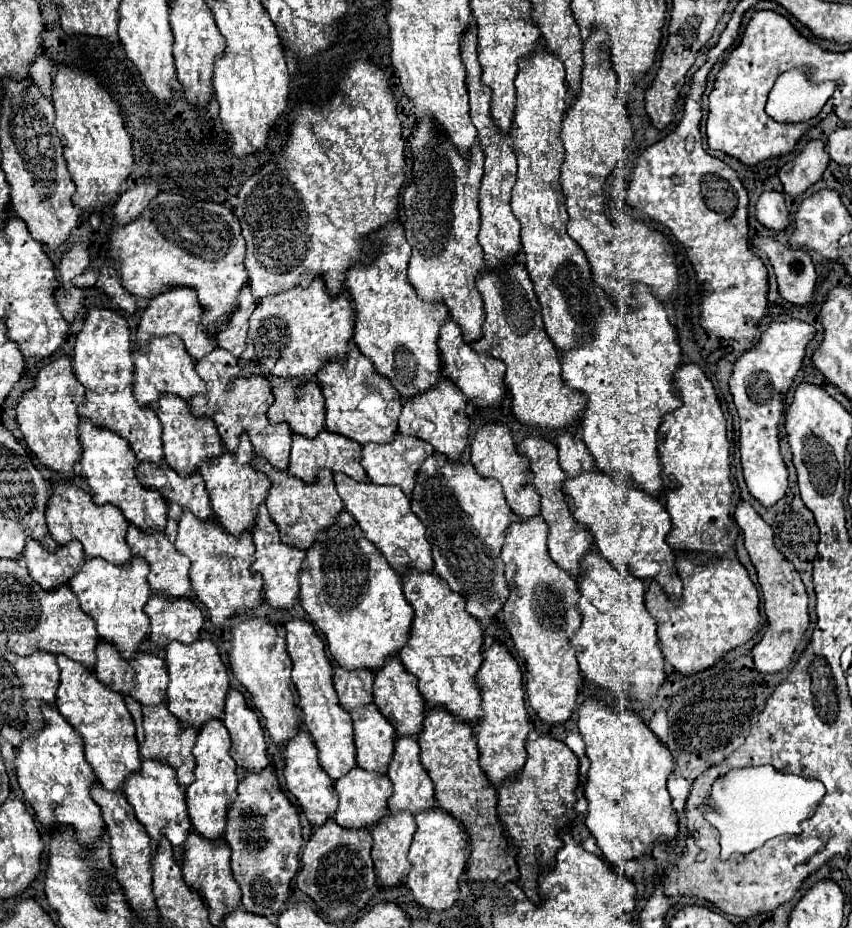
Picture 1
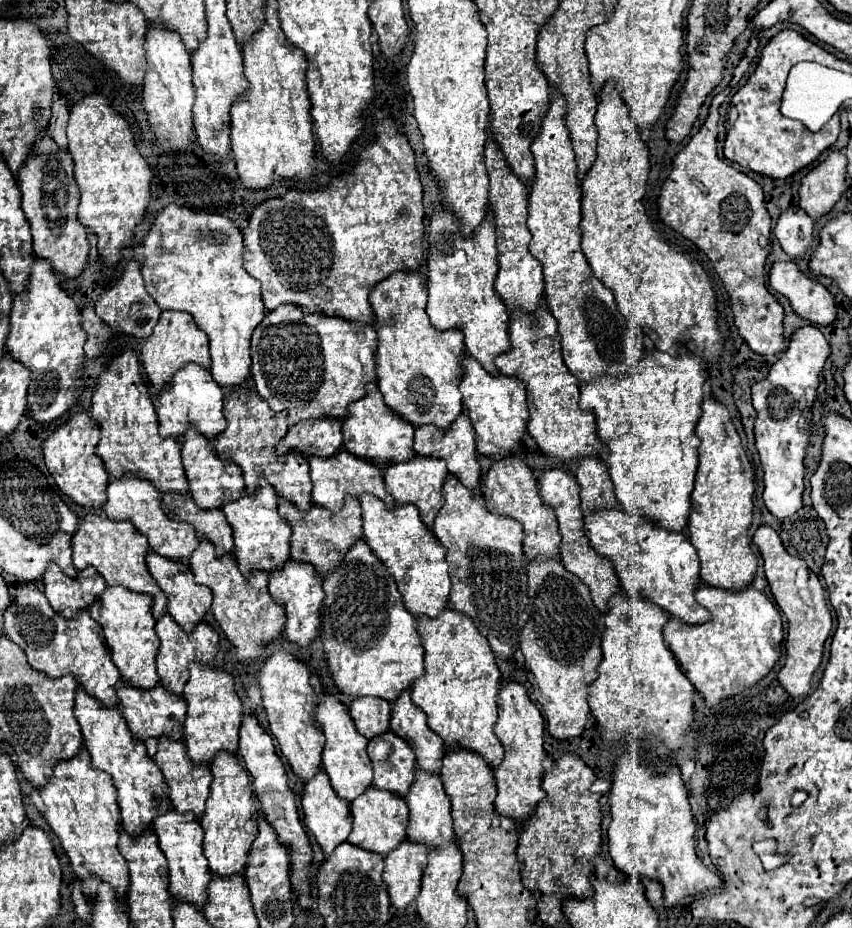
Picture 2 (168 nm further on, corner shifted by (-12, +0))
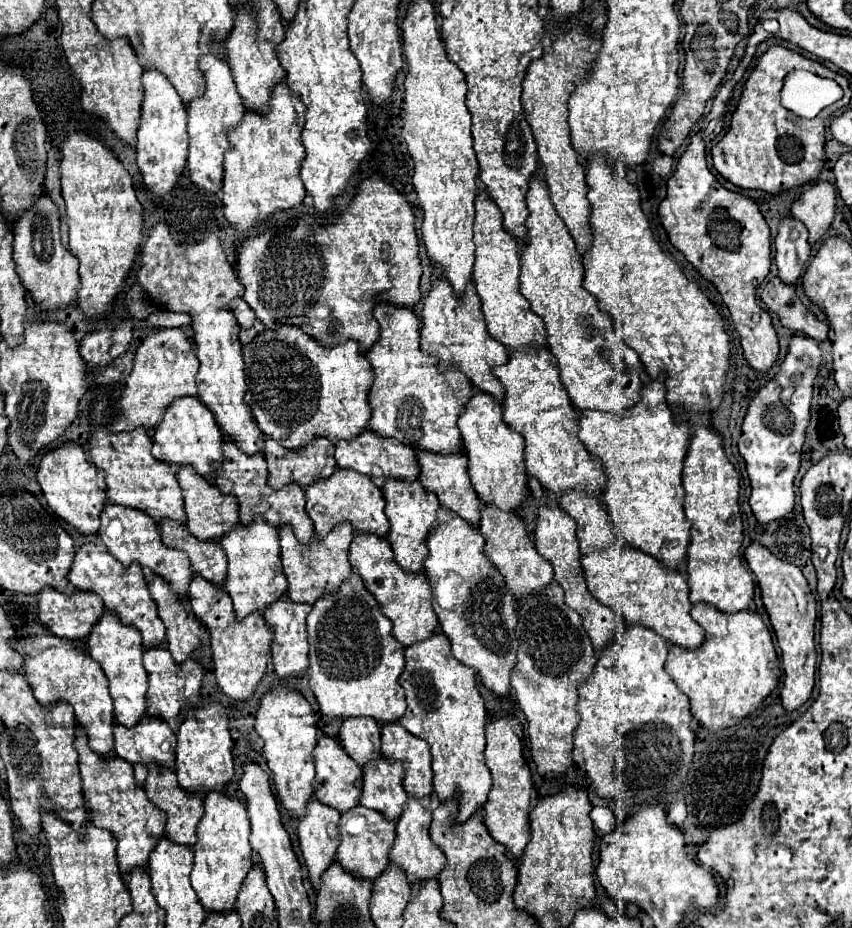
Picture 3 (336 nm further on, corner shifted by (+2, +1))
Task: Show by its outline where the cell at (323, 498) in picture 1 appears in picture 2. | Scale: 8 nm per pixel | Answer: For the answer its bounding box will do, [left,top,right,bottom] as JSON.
[278,496,362,574]

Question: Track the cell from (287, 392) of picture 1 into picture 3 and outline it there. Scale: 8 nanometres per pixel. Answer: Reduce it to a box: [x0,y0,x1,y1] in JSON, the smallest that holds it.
[266,439,336,489]

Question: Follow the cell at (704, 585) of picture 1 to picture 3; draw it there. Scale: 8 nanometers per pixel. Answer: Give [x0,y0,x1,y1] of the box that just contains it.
[666,603,780,733]

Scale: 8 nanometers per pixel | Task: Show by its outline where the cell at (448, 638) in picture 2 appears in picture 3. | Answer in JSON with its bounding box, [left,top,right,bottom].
[400,635,490,823]

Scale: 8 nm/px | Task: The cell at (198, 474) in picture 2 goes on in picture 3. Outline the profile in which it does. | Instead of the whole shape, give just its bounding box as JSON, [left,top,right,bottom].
[178,467,238,541]

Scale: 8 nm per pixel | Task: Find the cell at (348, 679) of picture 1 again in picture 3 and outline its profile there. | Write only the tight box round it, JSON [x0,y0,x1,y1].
[340,717,380,767]

